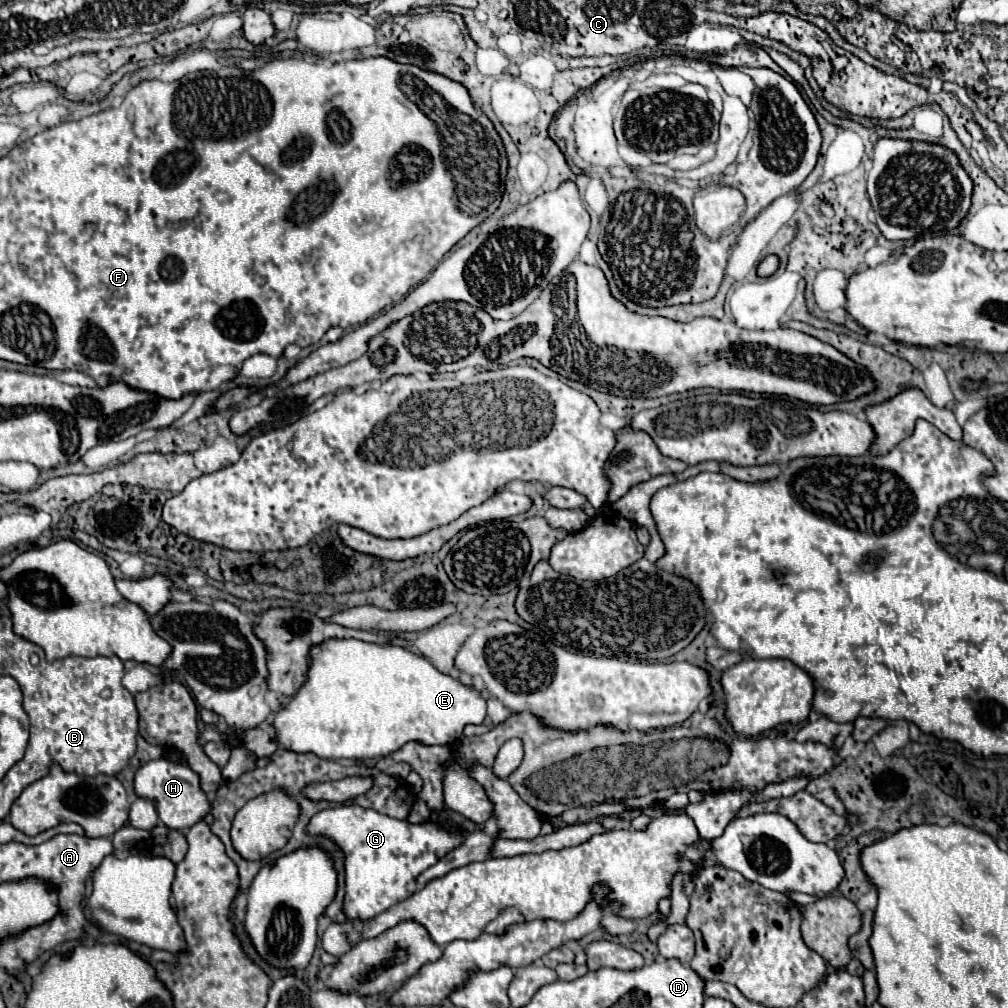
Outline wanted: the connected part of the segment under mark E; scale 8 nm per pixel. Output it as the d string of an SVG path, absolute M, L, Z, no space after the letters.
M327 640L311 650L307 682L293 696L289 706L277 712L277 742L293 752L313 752L321 758L379 758L393 754L409 740L423 744L453 746L463 734L465 724L483 724L485 700L473 688L441 674L429 660L401 648L379 646L361 640Z

